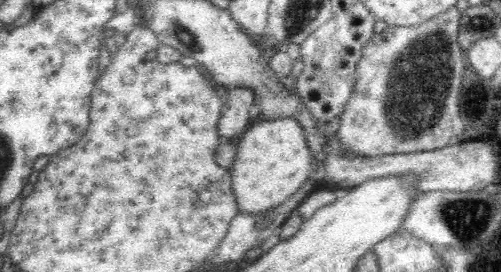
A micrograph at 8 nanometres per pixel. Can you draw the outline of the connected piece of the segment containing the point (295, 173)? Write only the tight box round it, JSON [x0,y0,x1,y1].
[228,116,315,214]

